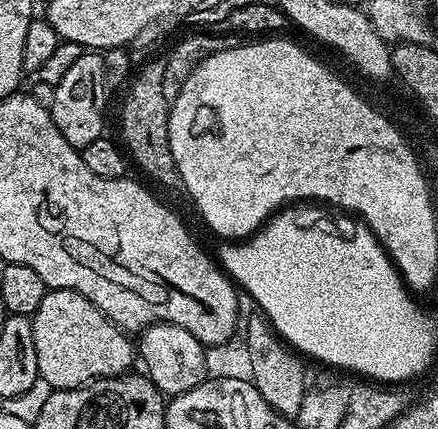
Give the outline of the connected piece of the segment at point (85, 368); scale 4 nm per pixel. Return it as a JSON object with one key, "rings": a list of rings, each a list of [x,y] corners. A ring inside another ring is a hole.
{"rings":[[[48,289],[47,295],[41,300],[41,308],[37,308],[37,312],[33,315],[30,315],[31,327],[33,328],[33,348],[37,348],[37,368],[39,369],[40,379],[45,383],[48,382],[48,387],[51,390],[68,390],[69,388],[77,388],[78,386],[85,386],[89,382],[95,381],[97,378],[113,378],[120,374],[126,374],[132,369],[131,366],[134,362],[137,362],[137,350],[133,345],[132,339],[131,342],[126,333],[120,330],[115,323],[110,322],[104,316],[101,311],[95,307],[89,300],[85,300],[85,296],[81,296],[77,292],[72,290],[52,290]]]}

